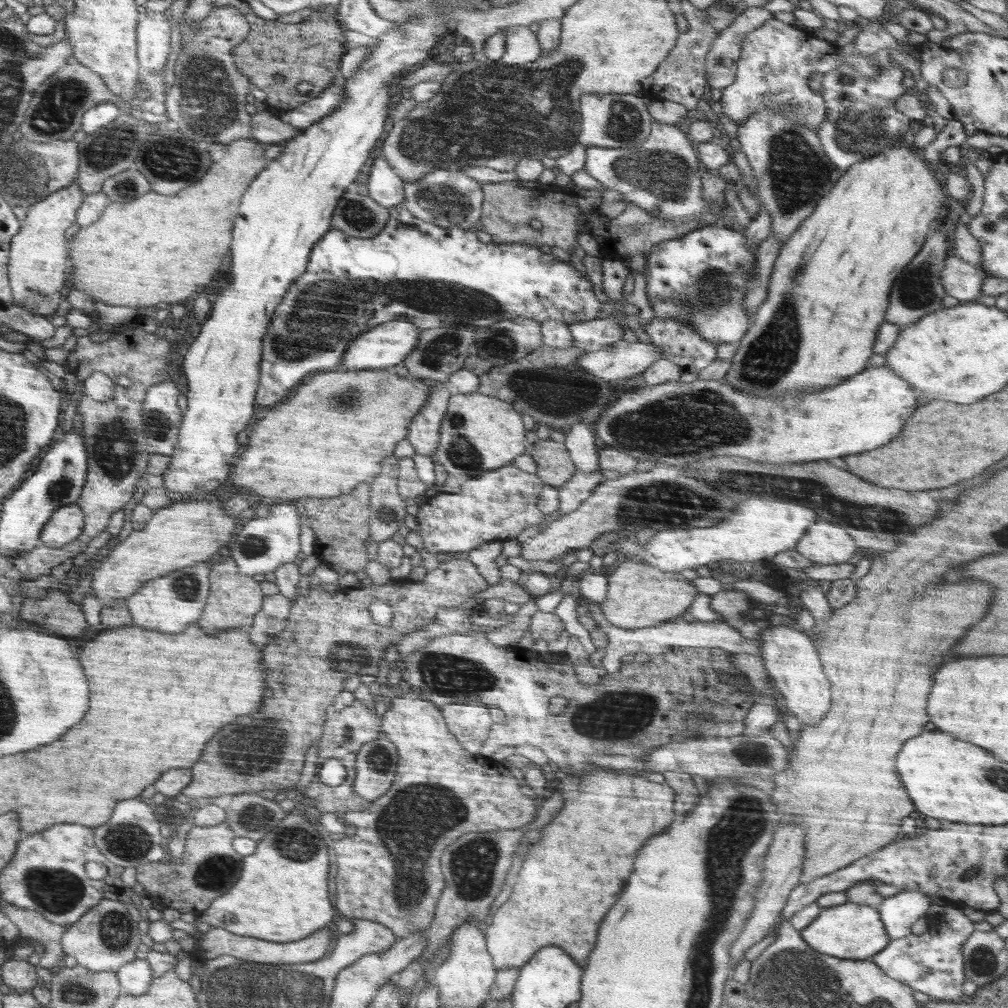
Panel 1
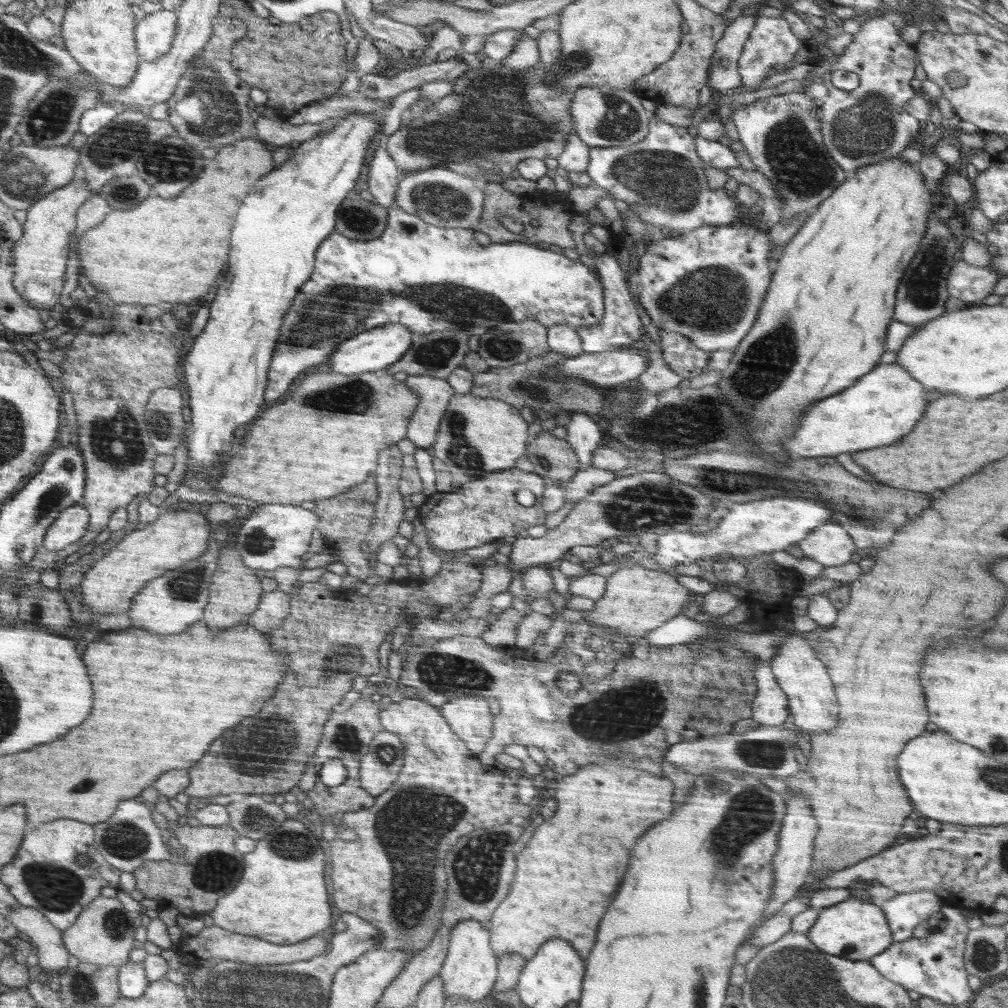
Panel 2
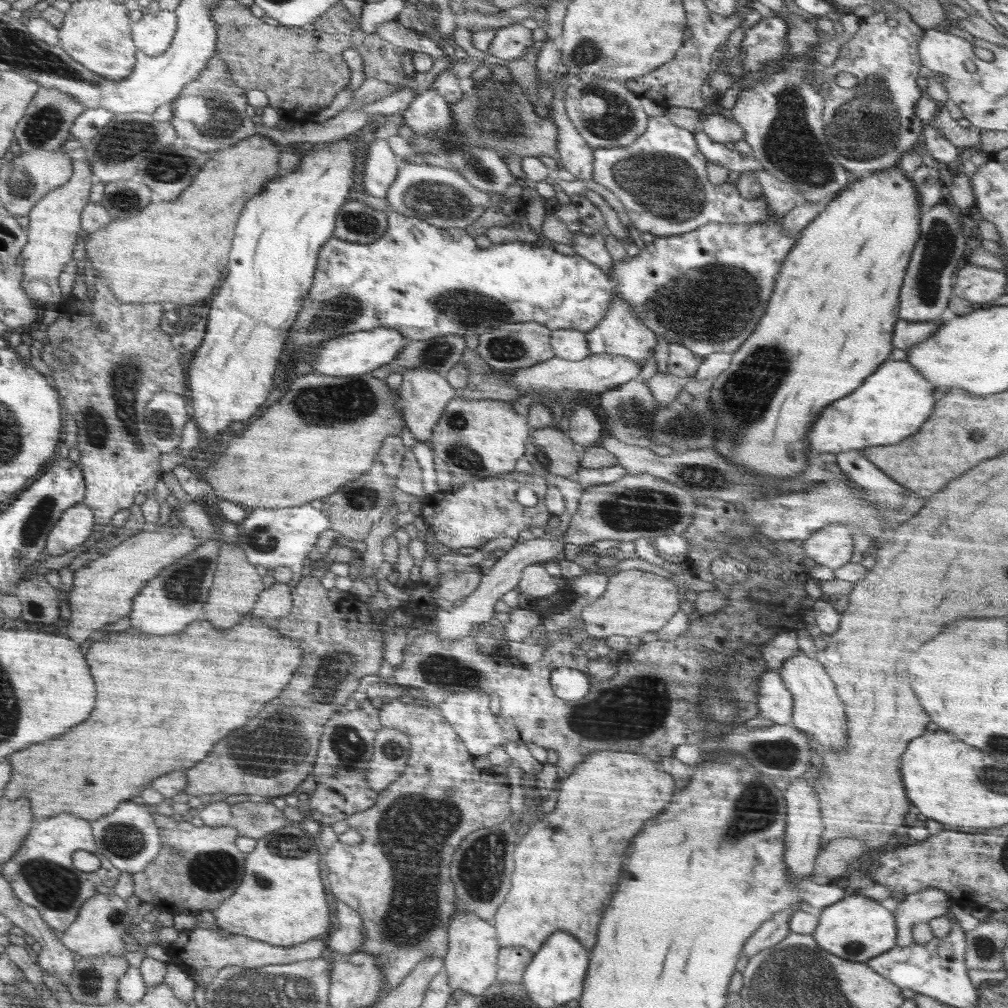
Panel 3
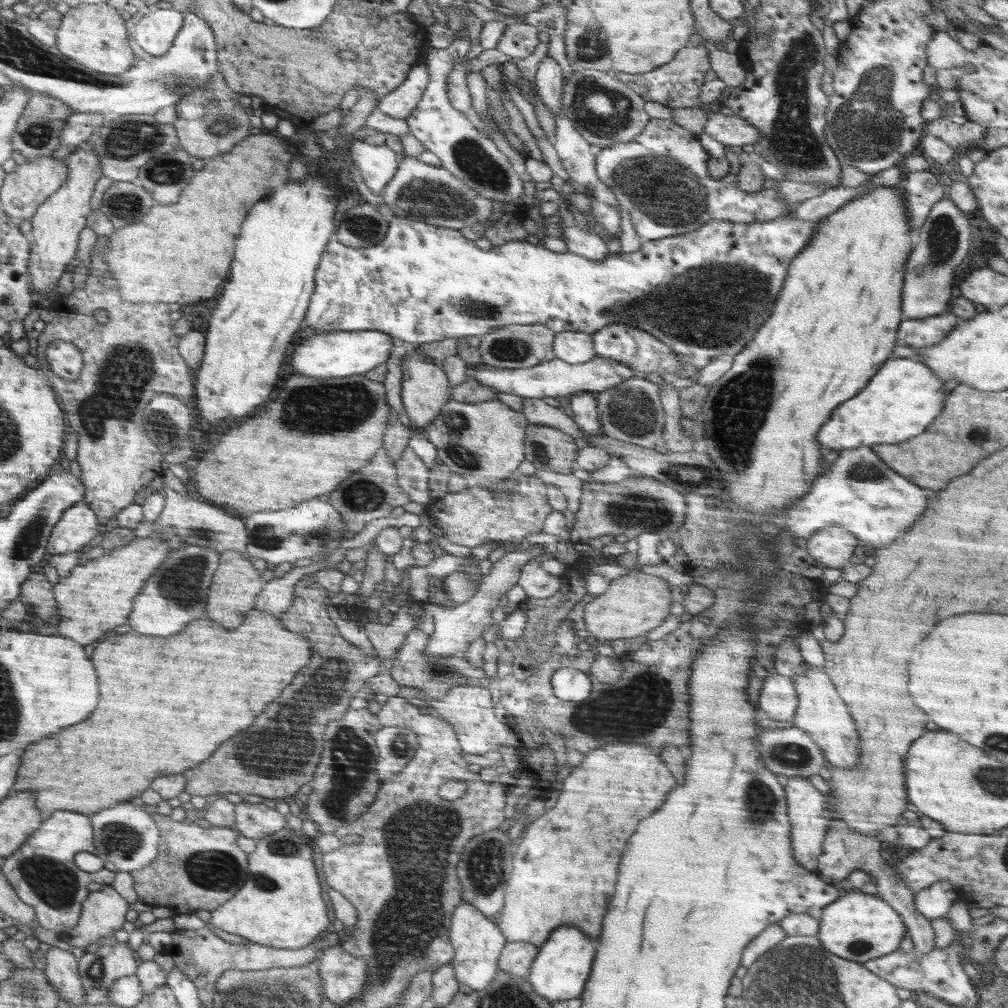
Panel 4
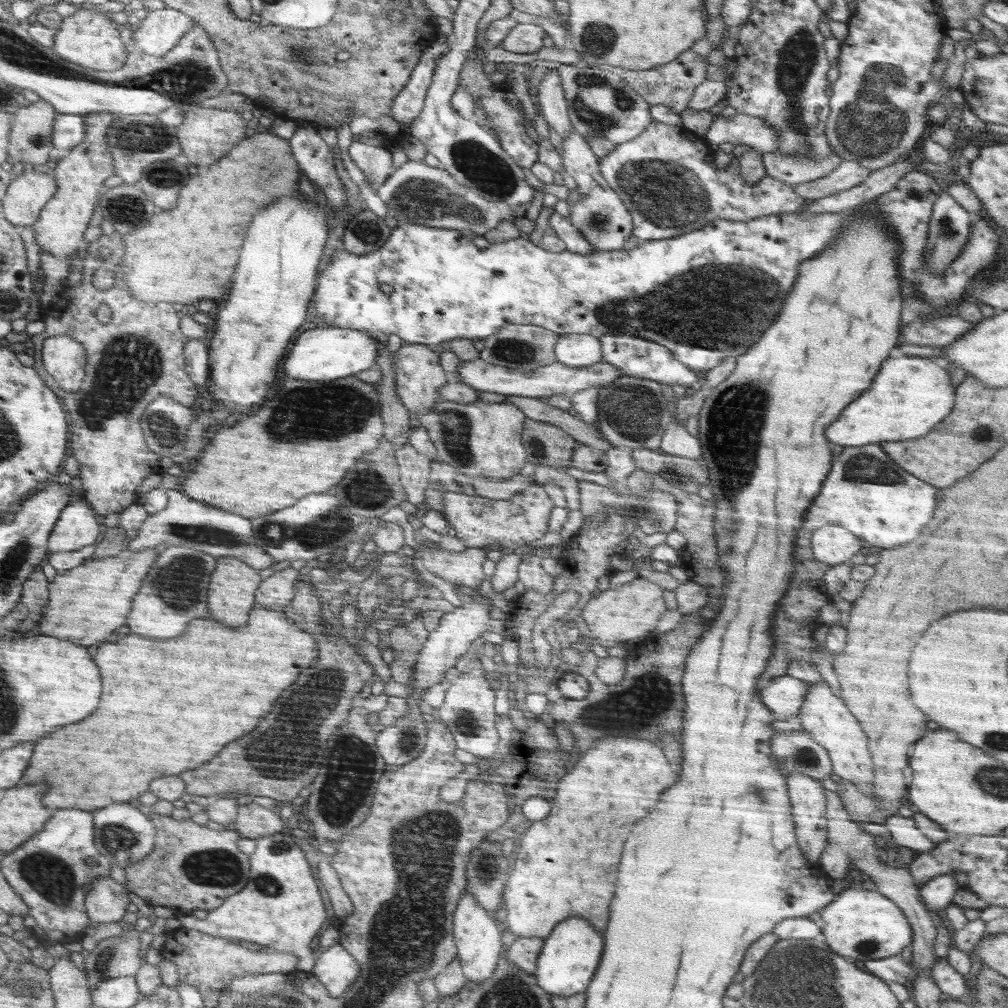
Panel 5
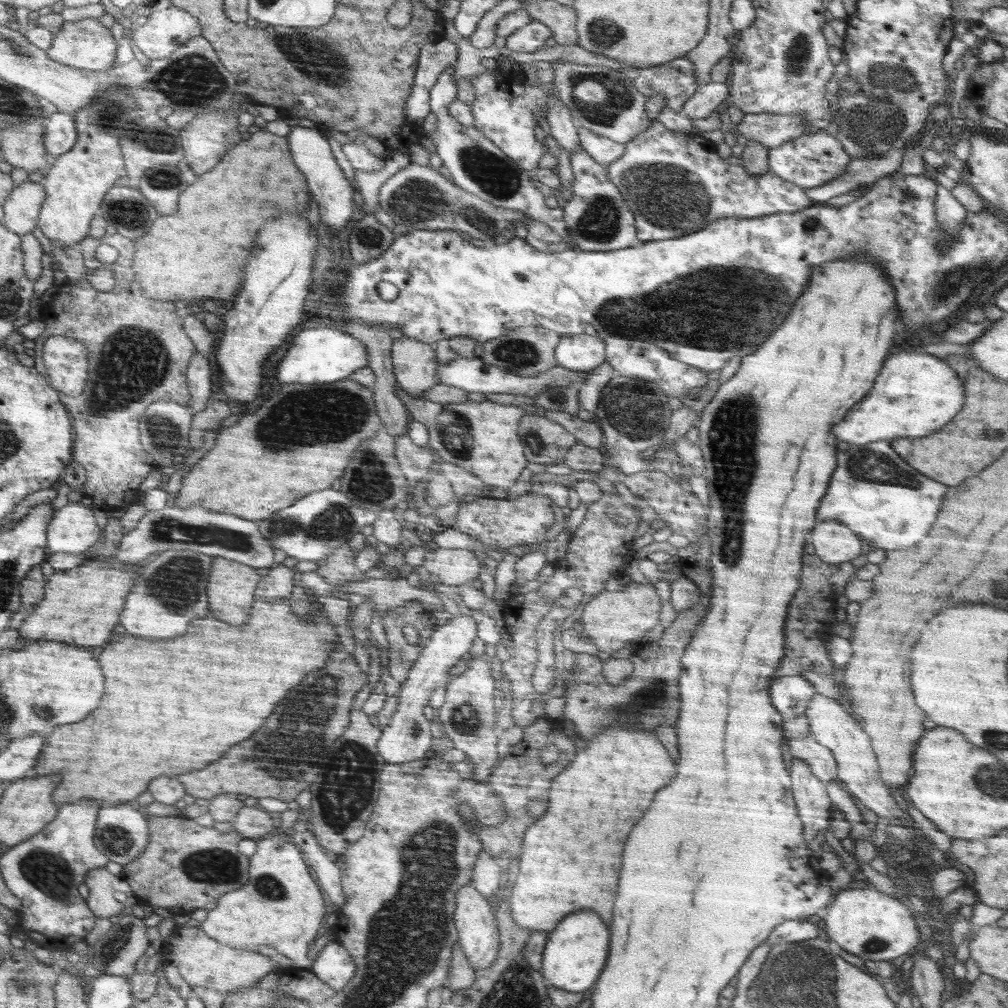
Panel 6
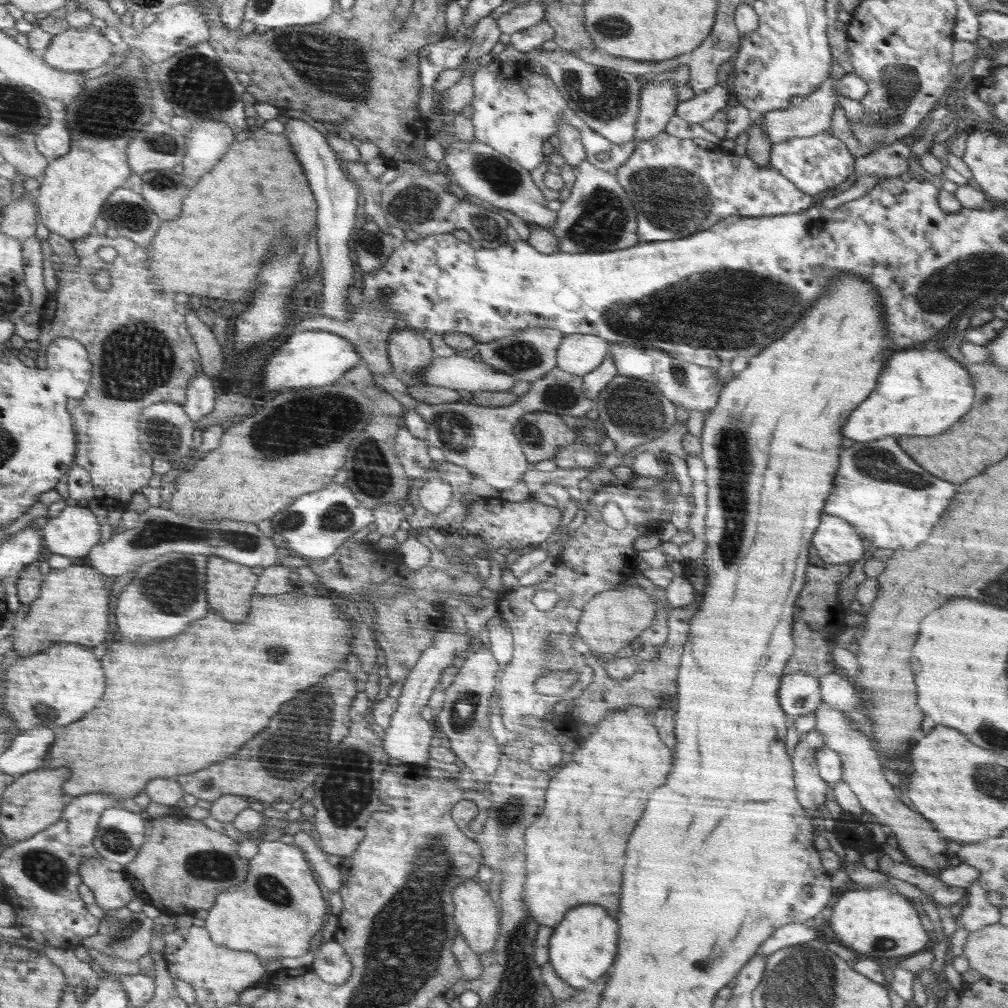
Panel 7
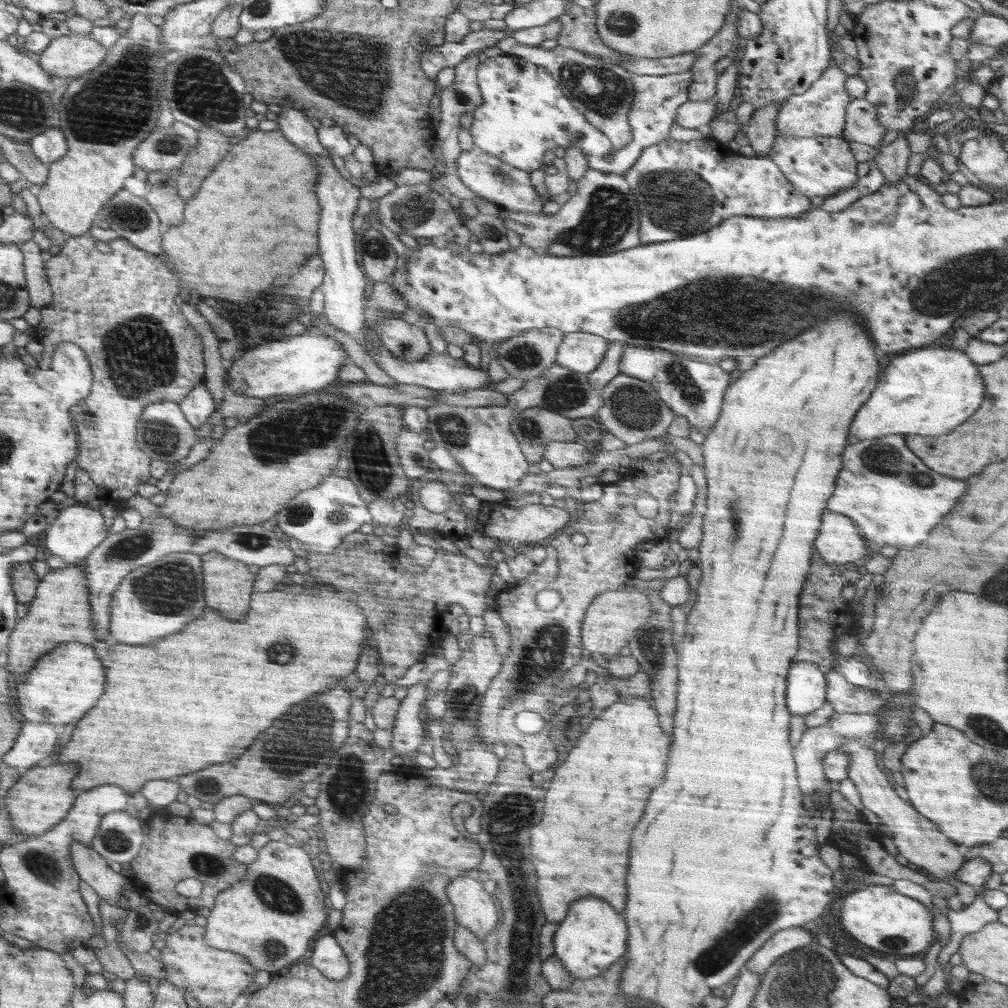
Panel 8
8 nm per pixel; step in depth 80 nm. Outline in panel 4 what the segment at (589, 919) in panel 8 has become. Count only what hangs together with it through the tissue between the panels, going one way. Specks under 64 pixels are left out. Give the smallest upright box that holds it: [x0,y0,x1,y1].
[526,925,597,1004]

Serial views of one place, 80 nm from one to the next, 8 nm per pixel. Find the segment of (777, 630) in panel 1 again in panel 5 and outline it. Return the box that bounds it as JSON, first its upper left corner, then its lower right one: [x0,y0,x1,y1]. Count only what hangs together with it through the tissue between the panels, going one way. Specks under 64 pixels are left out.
[798,680,874,794]

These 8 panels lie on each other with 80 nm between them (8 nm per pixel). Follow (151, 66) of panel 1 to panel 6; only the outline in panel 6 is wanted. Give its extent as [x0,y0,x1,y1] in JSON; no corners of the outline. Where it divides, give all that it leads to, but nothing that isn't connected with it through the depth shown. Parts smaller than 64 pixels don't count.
[130,5,202,60]

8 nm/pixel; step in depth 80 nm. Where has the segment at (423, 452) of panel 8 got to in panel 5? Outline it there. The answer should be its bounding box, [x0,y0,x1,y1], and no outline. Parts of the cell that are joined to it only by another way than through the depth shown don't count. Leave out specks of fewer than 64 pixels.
[395,442,431,504]

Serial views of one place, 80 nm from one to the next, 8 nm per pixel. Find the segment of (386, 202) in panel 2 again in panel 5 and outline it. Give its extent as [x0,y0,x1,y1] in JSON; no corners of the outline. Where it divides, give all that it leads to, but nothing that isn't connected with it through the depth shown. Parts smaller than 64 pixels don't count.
[348,140,396,188]

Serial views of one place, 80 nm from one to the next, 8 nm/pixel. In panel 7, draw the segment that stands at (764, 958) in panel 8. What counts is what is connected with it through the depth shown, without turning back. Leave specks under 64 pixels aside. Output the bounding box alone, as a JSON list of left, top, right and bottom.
[757,922,816,956]

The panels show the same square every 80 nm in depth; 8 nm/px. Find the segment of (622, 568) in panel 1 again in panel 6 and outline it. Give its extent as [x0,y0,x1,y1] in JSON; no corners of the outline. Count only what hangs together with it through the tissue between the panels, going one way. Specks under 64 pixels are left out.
[578,583,662,654]

